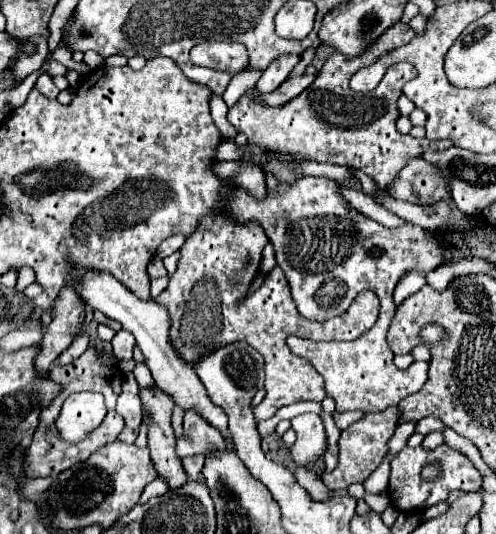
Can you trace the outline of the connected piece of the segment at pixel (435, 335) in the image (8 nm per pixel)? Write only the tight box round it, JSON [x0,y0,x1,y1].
[421,324,445,344]

